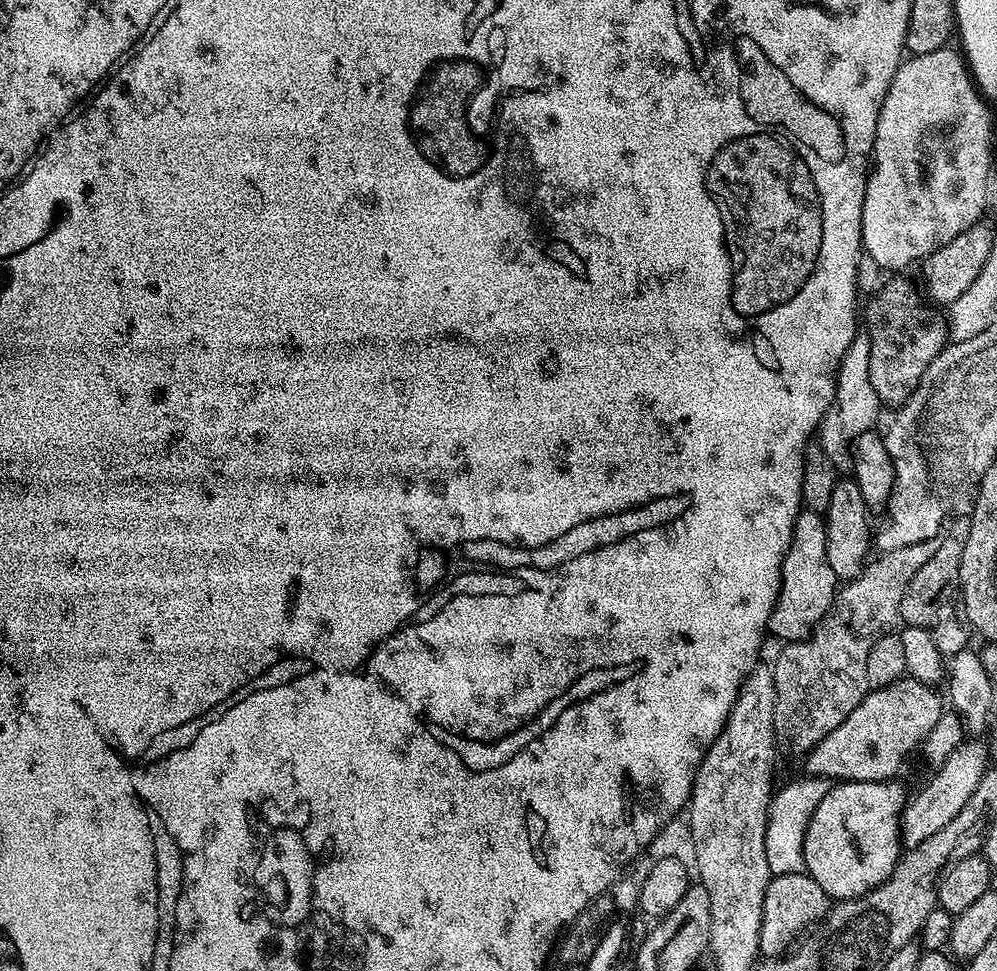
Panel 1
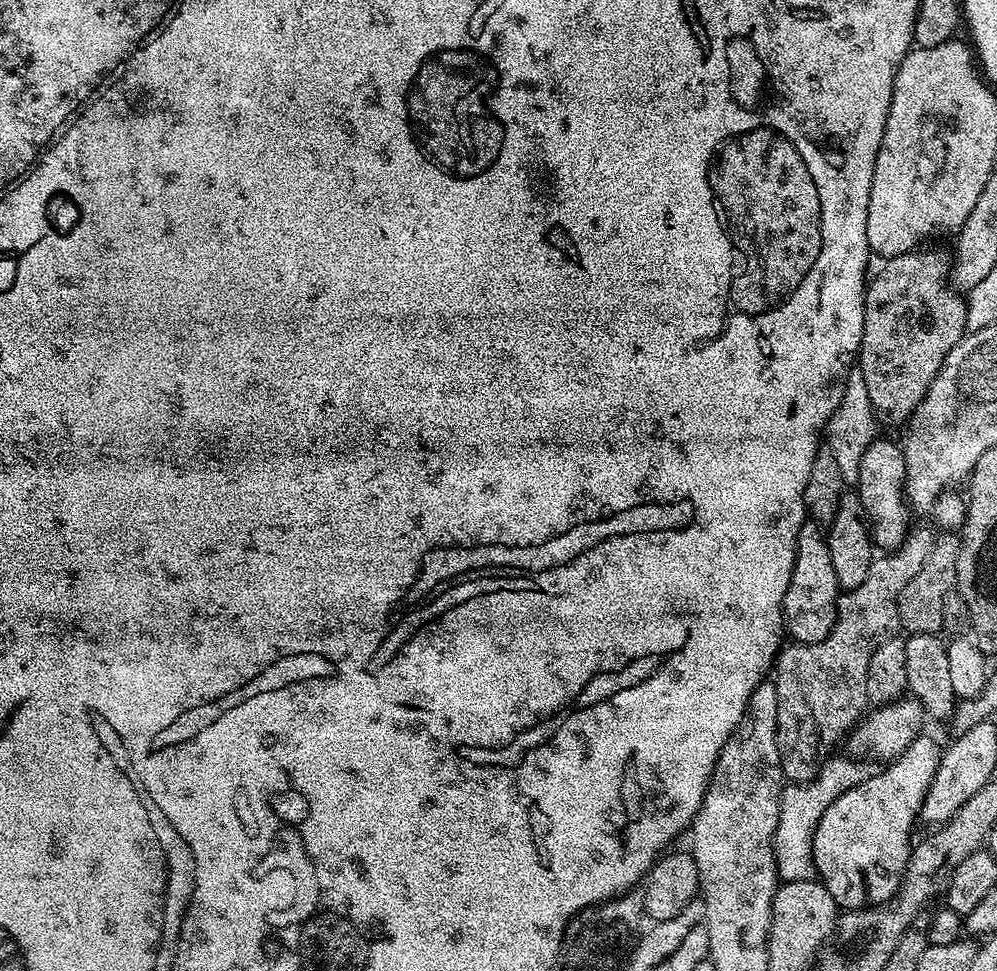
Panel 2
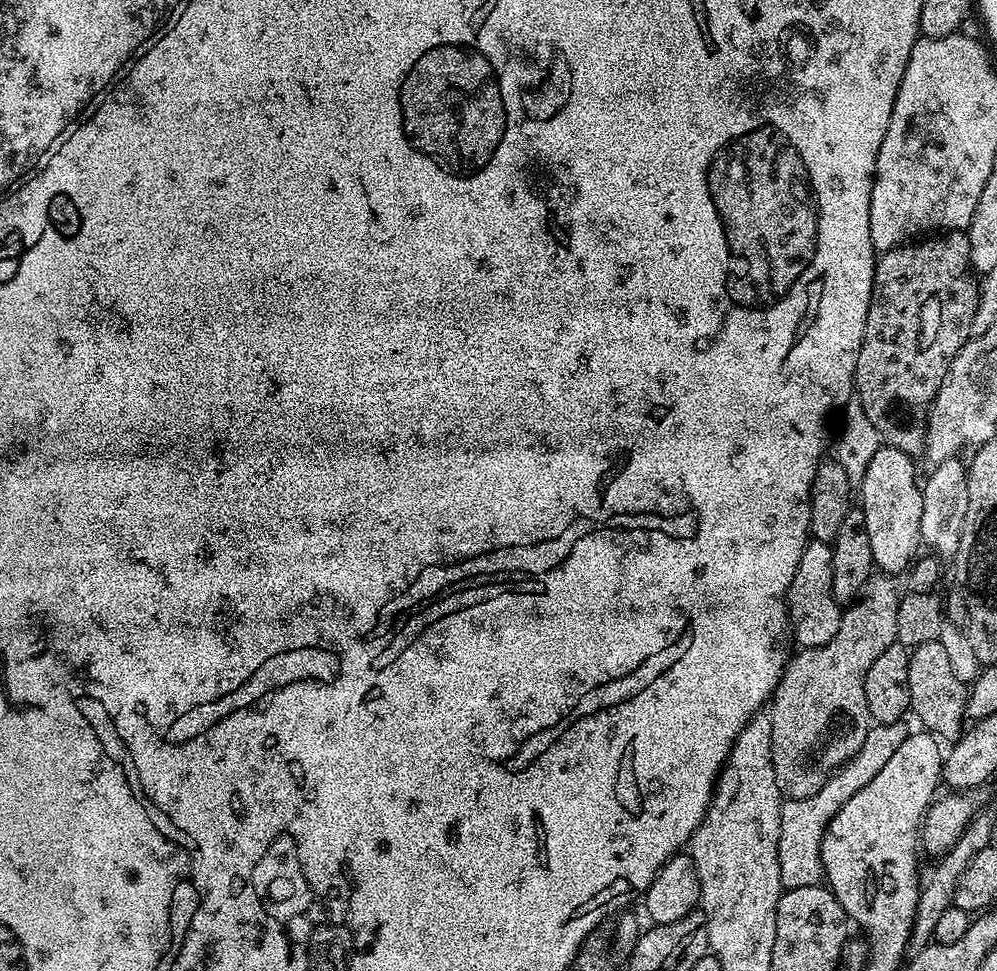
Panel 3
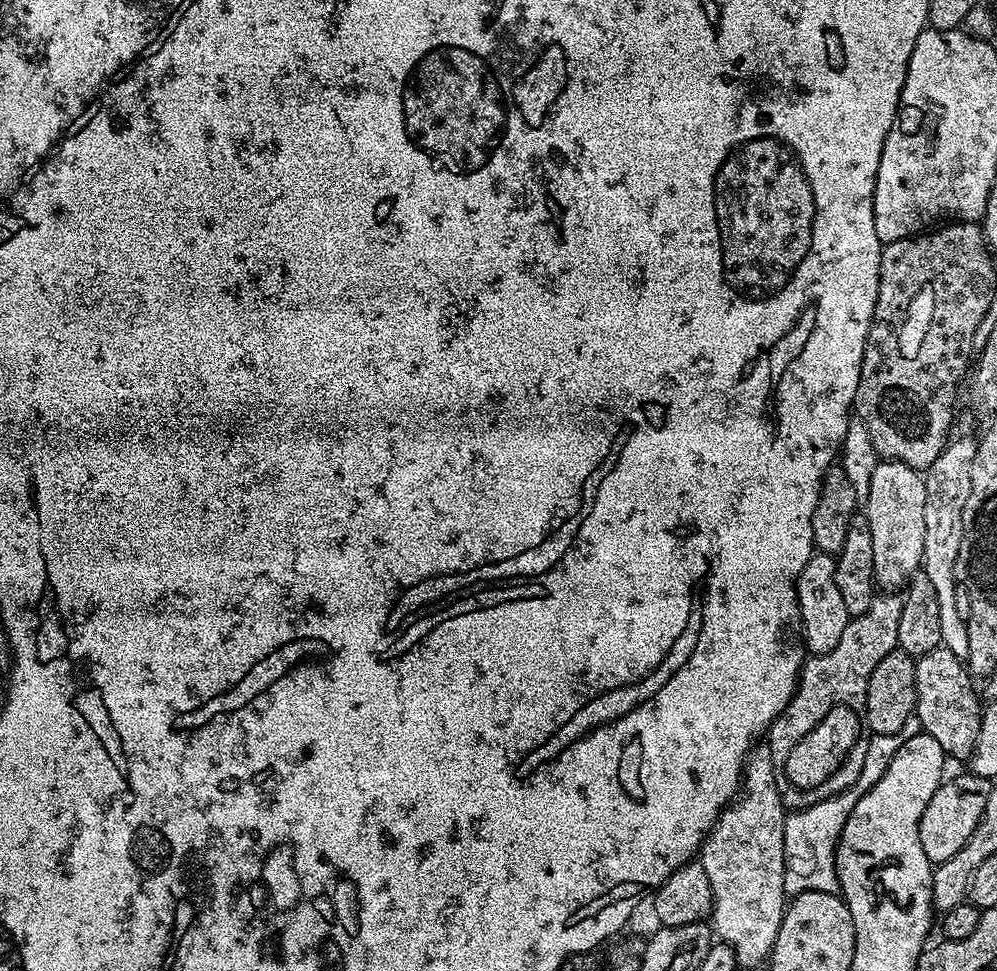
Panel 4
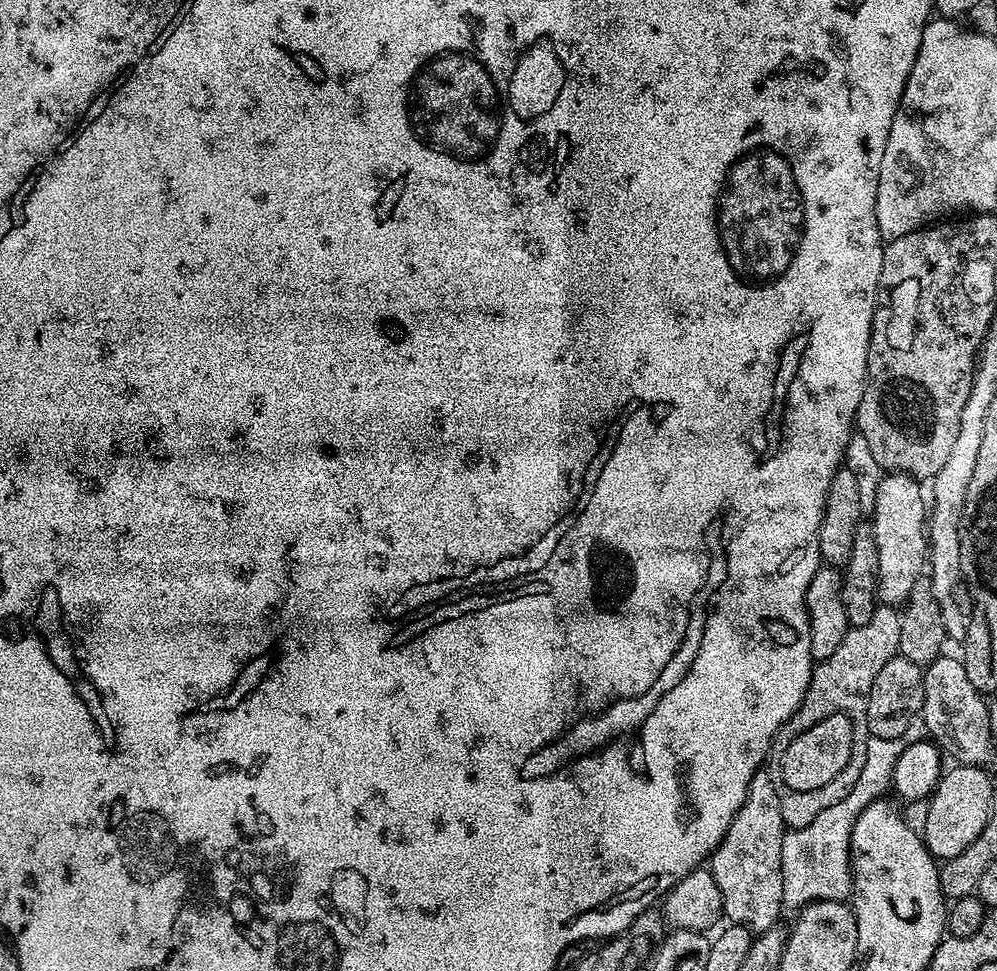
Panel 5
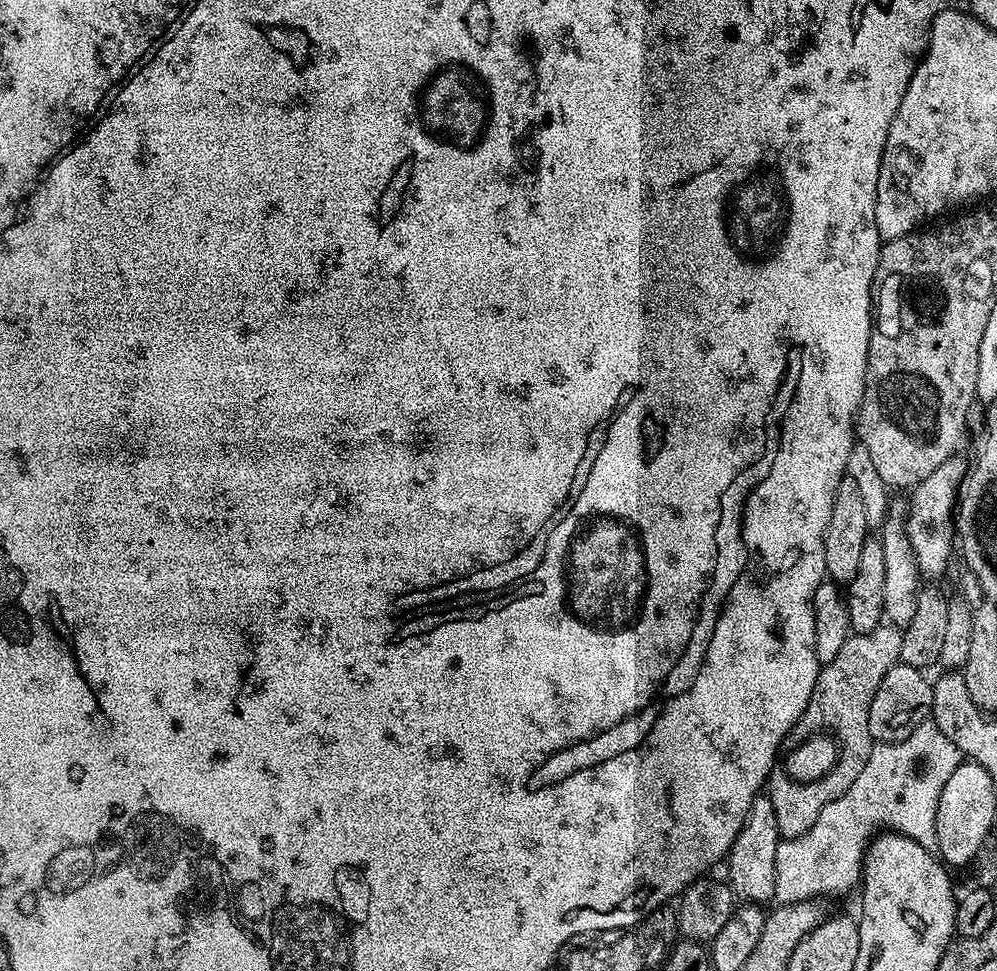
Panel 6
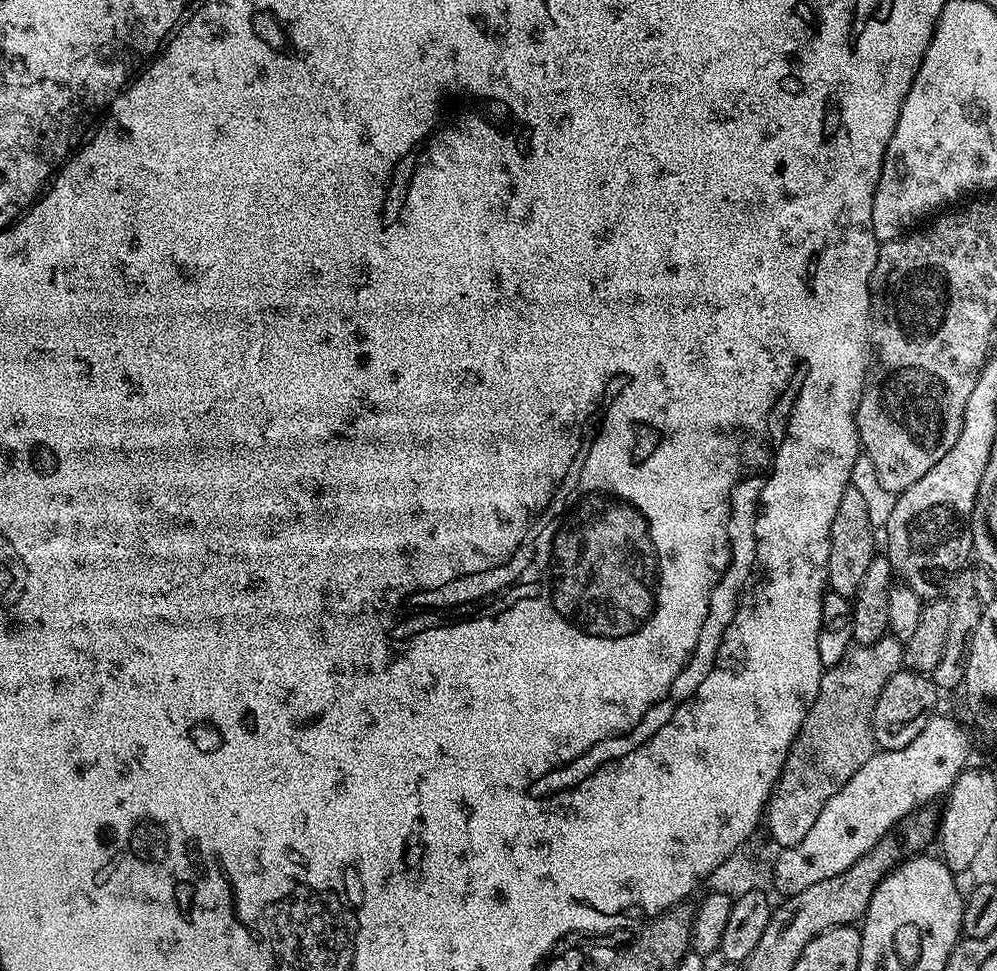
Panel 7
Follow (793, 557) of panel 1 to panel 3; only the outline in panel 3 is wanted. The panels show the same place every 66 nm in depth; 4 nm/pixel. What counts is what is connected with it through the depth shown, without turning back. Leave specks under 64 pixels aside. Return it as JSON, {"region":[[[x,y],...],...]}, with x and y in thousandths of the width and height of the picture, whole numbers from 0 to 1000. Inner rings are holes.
{"region":[[[811,555],[810,561],[804,566],[804,579],[800,579],[800,587],[796,589],[790,605],[789,616],[792,651],[802,667],[828,665],[828,661],[841,653],[845,623],[837,616],[836,599],[835,561]]]}

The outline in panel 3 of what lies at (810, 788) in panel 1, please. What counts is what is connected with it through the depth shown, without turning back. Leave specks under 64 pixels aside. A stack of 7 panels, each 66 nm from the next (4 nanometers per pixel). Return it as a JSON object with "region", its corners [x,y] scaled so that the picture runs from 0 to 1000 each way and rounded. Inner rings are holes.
{"region":[[[879,746],[872,749],[869,764],[861,772],[861,777],[855,779],[851,786],[846,787],[838,797],[816,818],[812,818],[803,824],[787,823],[782,829],[782,862],[780,863],[780,892],[782,893],[782,909],[787,916],[803,915],[804,912],[816,912],[826,906],[826,893],[824,892],[824,863],[826,856],[830,854],[830,848],[841,838],[841,834],[869,805],[873,805],[880,799],[881,793],[893,785],[897,772],[905,768],[909,754],[903,746]]]}

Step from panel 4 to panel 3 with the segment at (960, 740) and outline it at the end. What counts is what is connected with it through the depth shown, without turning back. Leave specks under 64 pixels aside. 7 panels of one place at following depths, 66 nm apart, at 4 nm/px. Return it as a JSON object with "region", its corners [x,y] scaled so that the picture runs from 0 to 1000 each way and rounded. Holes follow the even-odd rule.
{"region":[[[942,659],[917,667],[911,677],[914,732],[925,744],[924,749],[942,761],[958,763],[967,752],[971,727],[971,706],[954,688],[950,670]]]}

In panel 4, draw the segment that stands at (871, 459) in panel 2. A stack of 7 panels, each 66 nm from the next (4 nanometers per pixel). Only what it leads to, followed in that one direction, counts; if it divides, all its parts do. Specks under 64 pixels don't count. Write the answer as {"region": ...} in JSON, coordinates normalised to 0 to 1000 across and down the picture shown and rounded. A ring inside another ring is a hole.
{"region":[[[884,473],[873,491],[873,509],[866,516],[865,526],[873,538],[873,558],[877,558],[879,601],[887,608],[906,607],[917,590],[924,588],[925,562],[929,562],[929,501],[924,483],[914,482],[900,474]]]}

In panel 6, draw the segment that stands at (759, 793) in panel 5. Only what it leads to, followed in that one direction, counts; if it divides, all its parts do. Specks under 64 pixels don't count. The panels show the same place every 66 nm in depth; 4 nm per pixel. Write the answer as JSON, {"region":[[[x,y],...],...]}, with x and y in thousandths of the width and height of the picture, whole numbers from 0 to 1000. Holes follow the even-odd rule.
{"region":[[[763,818],[752,830],[750,841],[746,844],[740,863],[736,863],[733,875],[728,883],[730,890],[729,909],[732,911],[735,924],[744,926],[754,933],[765,932],[765,927],[773,928],[778,911],[776,884],[784,862],[780,855],[780,846],[776,842],[776,830],[769,819]]]}

